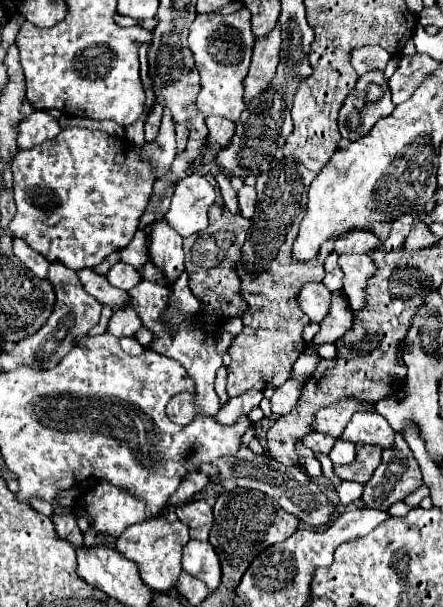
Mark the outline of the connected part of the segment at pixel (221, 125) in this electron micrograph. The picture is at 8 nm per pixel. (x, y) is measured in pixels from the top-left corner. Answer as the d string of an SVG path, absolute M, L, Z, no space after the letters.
M209 116L207 118L207 128L209 128L209 136L219 144L219 146L227 146L233 132L235 132L235 124L231 120L225 118L217 118L217 116Z

